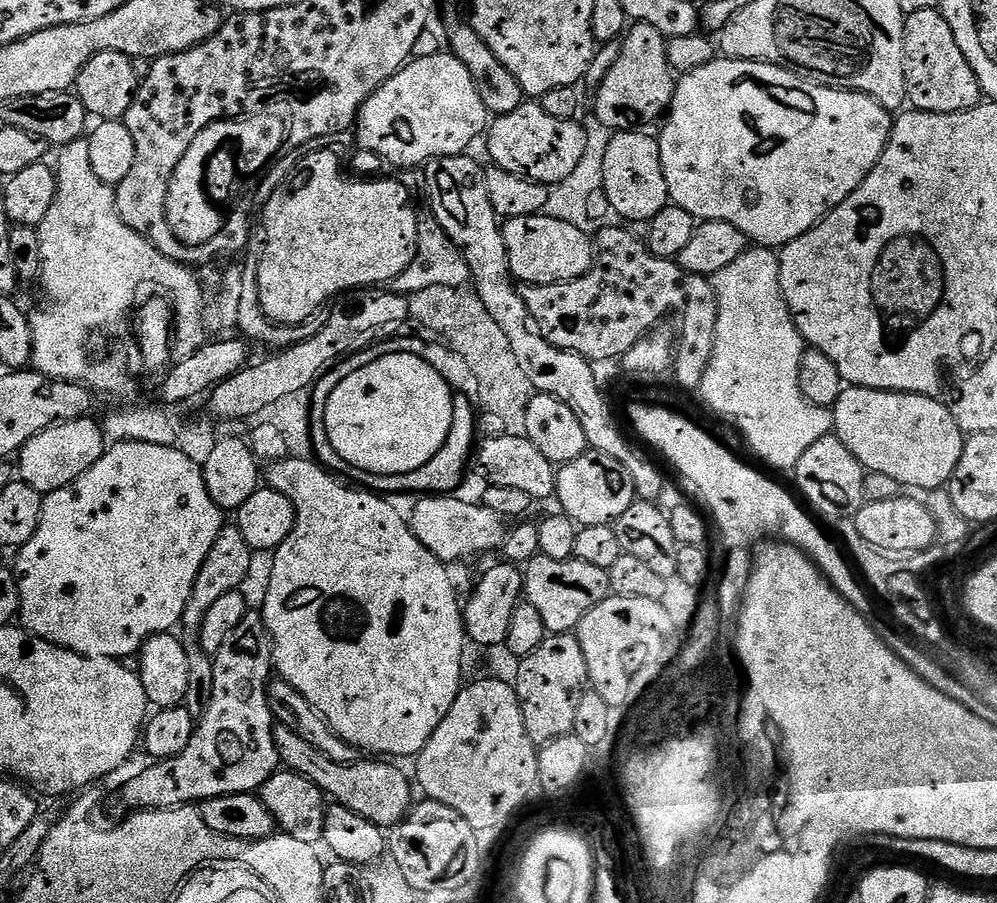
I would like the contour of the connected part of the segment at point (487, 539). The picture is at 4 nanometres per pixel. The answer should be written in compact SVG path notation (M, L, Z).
M428 494L412 508L410 527L414 538L438 557L445 566L453 566L459 560L468 560L471 556L480 556L483 552L492 552L501 547L506 535L505 517L483 504L458 502L454 494Z

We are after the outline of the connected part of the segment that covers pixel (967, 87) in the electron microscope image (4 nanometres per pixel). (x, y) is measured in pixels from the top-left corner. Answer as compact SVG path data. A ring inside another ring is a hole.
M934 8L907 13L904 21L904 77L907 103L921 112L965 112L981 103L980 83L958 50L954 30L943 14Z

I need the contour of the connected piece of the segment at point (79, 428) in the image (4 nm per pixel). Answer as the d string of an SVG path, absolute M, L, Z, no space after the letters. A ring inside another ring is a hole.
M92 418L63 420L61 424L52 424L46 430L34 434L34 438L30 438L30 442L24 444L18 453L18 461L20 460L18 476L23 483L29 484L31 488L38 490L42 494L62 490L62 486L73 484L78 477L86 474L86 470L90 470L90 466L94 466L94 462L98 462L98 458L102 458L105 451L104 430L97 421L95 424Z

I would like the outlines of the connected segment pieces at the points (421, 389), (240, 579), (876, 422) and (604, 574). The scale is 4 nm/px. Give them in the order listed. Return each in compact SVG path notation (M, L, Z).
M410 353L390 354L357 370L338 383L337 389L326 402L326 434L330 434L330 446L350 466L363 472L385 476L388 472L403 472L428 460L444 433L452 425L452 397L454 388L444 380L441 369Z
M225 526L214 538L214 546L210 546L210 554L206 554L206 562L202 562L202 570L198 570L198 578L194 582L194 590L190 594L190 602L184 611L182 621L182 643L186 650L186 662L190 666L190 683L186 685L186 698L182 705L190 714L197 718L208 713L208 707L214 694L214 666L213 657L200 649L200 631L206 614L210 614L210 606L218 602L225 594L230 594L245 586L244 579L252 572L252 548L242 538L242 530L235 526Z
M848 386L832 409L834 434L867 471L887 474L905 489L942 488L952 479L954 470L962 458L966 436L952 417L951 407L947 403L939 404L940 402L931 396L915 396L913 392L883 392L877 388Z
M538 555L523 565L523 599L538 610L542 622L546 622L549 634L568 634L579 629L582 618L607 600L610 595L610 578L607 568L589 566L578 559L555 560Z

